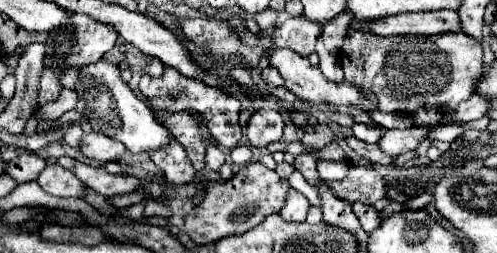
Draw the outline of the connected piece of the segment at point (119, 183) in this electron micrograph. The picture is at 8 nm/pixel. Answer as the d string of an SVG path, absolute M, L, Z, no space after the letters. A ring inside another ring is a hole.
M68 160L64 168L72 170L78 180L82 180L88 188L96 190L102 196L114 196L114 194L124 194L124 192L134 192L144 188L144 180L134 178L134 176L120 176L120 174L108 174L102 166L88 166L80 164L76 160ZM70 166L84 166L84 168L70 168Z

